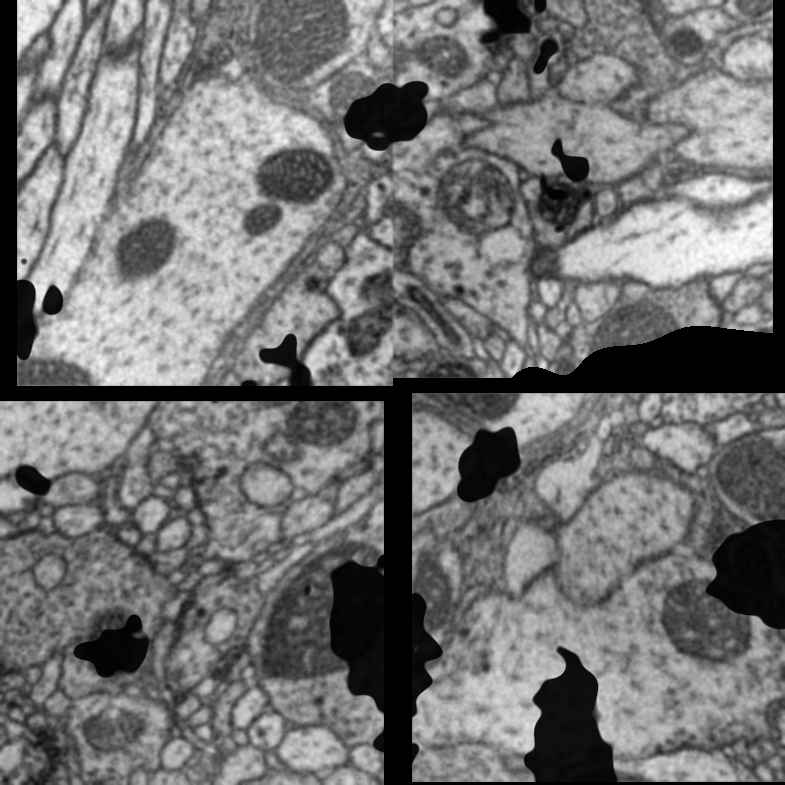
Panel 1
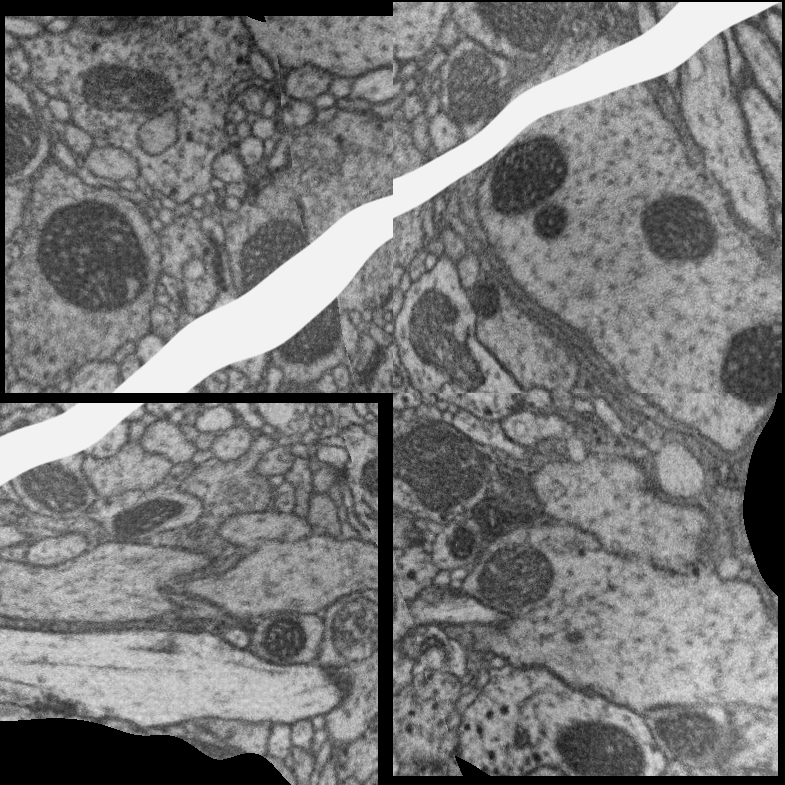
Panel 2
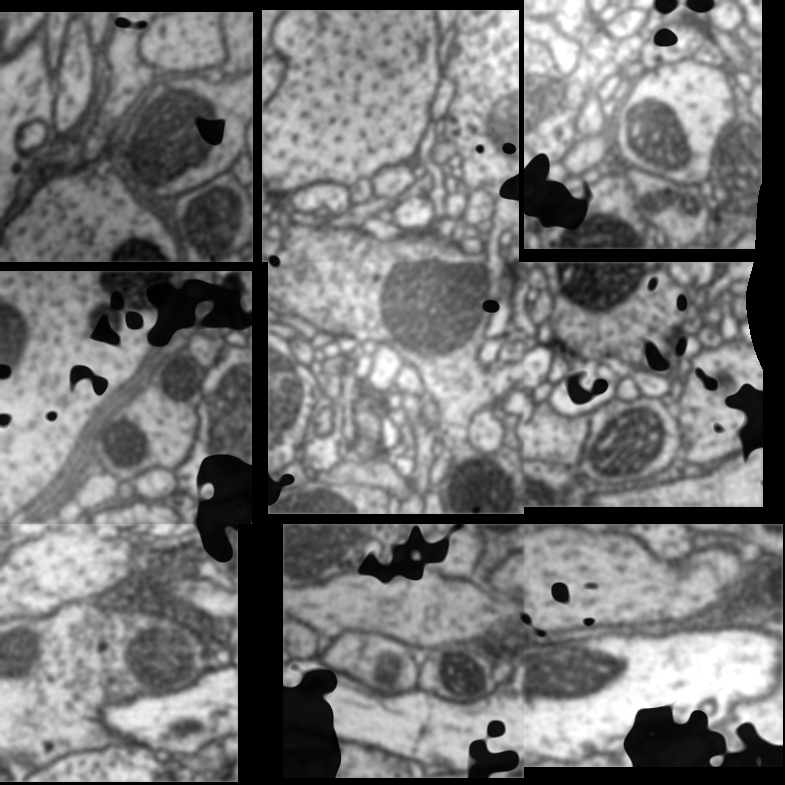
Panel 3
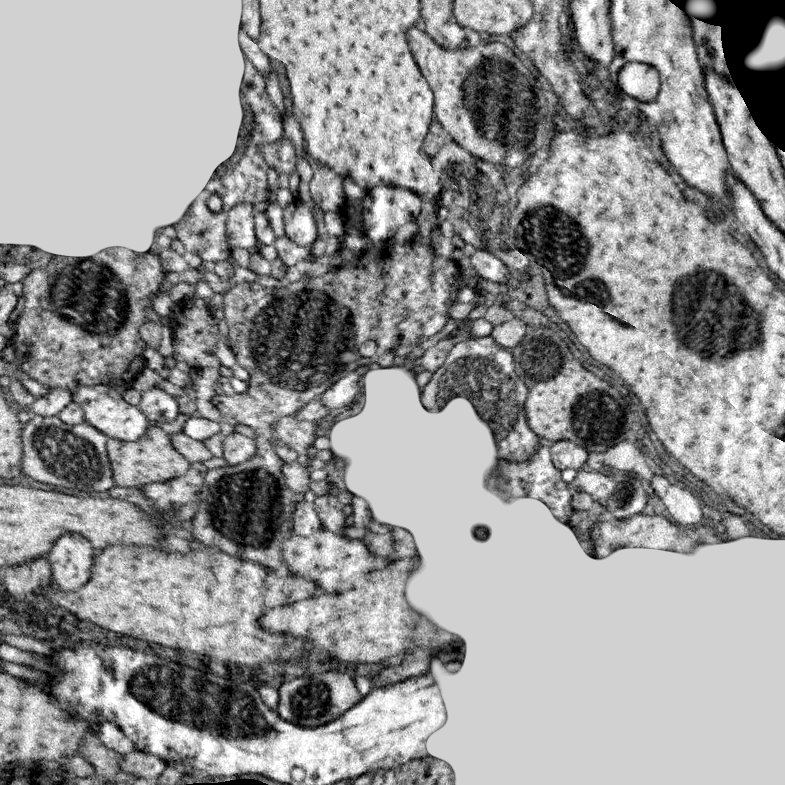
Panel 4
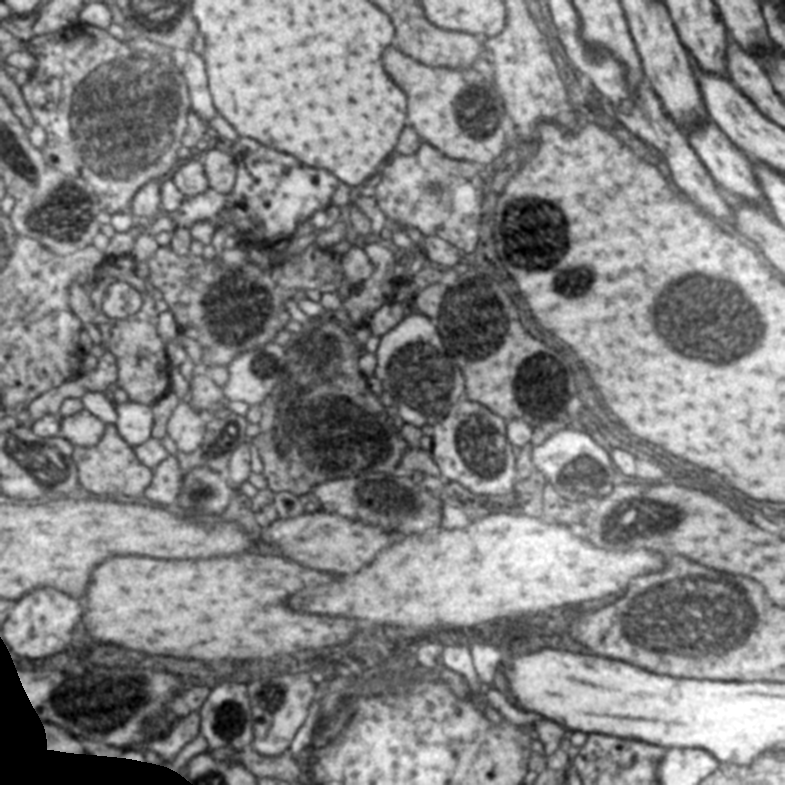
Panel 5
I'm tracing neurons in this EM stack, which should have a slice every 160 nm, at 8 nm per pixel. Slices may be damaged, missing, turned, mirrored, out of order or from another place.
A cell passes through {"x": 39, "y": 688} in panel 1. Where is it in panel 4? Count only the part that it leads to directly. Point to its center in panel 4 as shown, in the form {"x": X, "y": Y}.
{"x": 340, "y": 395}

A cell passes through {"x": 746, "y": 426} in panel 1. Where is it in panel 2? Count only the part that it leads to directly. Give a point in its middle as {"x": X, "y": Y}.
{"x": 481, "y": 432}

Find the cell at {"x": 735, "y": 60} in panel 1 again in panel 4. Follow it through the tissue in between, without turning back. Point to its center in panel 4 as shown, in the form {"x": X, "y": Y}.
{"x": 70, "y": 567}

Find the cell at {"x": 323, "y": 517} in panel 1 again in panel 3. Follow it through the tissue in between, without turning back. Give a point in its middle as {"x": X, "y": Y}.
{"x": 582, "y": 156}

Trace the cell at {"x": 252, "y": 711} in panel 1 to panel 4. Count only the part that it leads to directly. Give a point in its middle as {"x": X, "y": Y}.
{"x": 158, "y": 406}

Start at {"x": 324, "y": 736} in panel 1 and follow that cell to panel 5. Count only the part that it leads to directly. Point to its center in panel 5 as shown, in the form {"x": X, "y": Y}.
{"x": 82, "y": 430}

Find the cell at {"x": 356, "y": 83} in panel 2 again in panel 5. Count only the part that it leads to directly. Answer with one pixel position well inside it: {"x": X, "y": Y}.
{"x": 272, "y": 193}

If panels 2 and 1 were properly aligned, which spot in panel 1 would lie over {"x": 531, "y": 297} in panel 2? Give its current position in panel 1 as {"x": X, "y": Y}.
{"x": 269, "y": 291}

